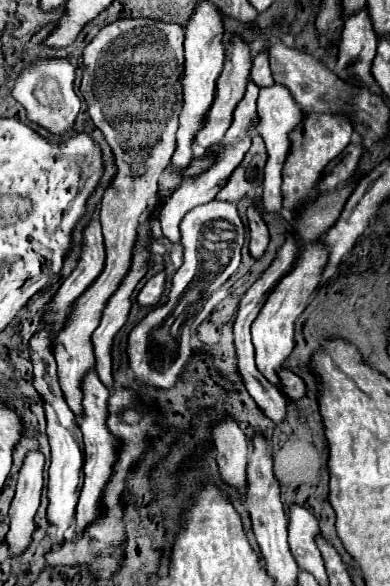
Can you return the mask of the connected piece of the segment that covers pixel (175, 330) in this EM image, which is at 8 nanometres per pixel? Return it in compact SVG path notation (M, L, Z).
M210 201L198 205L184 217L180 227L184 245L184 263L172 277L168 301L146 315L128 335L128 363L140 383L170 389L174 387L184 363L192 355L190 327L202 311L206 299L218 289L240 265L240 249L246 243L246 227L234 203Z

